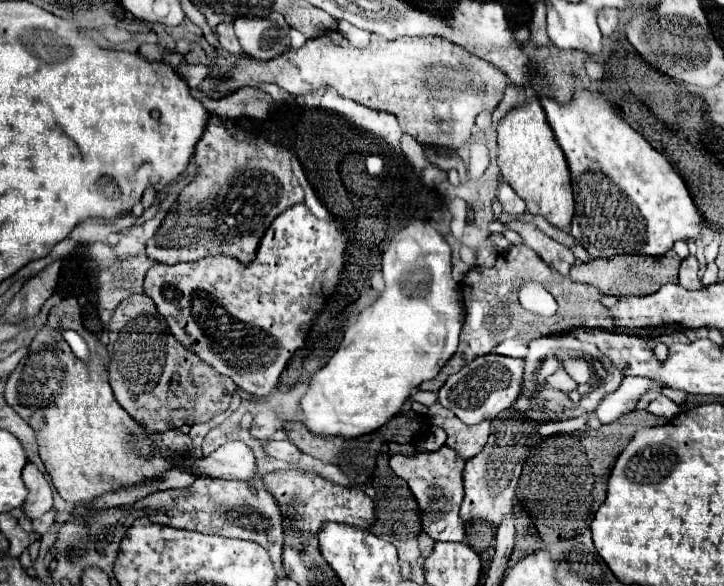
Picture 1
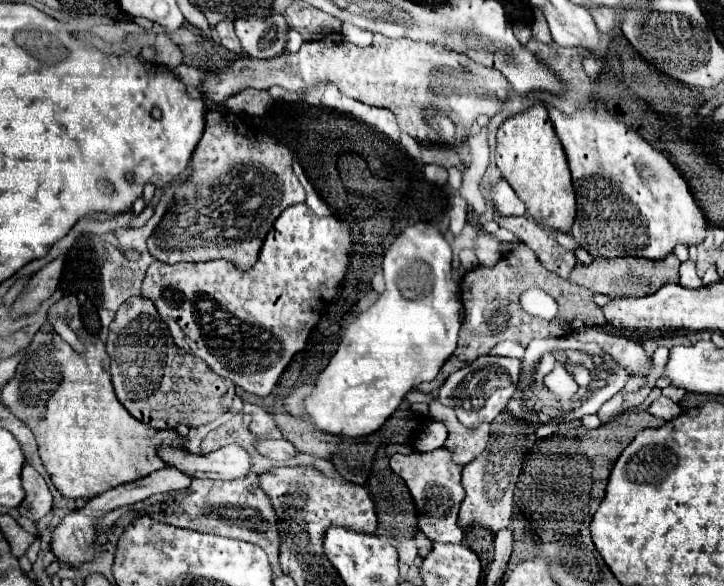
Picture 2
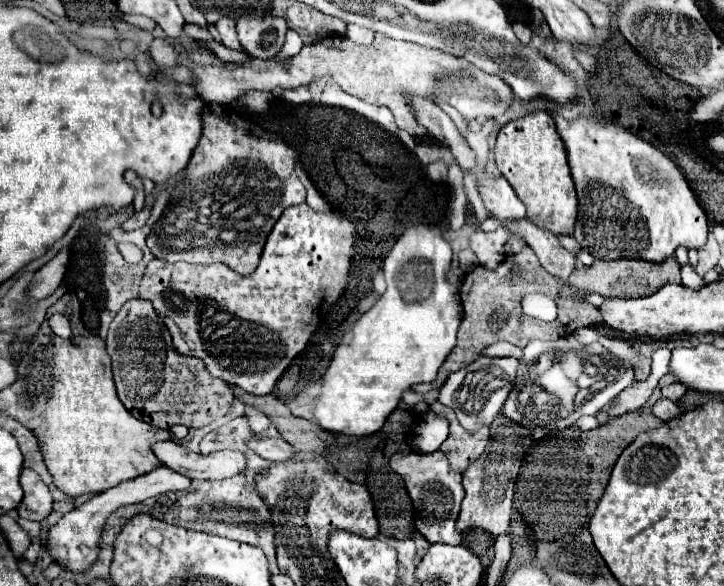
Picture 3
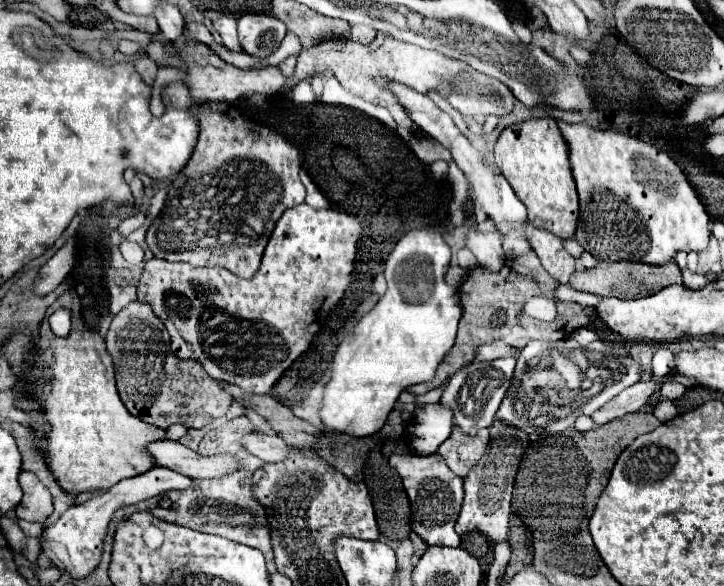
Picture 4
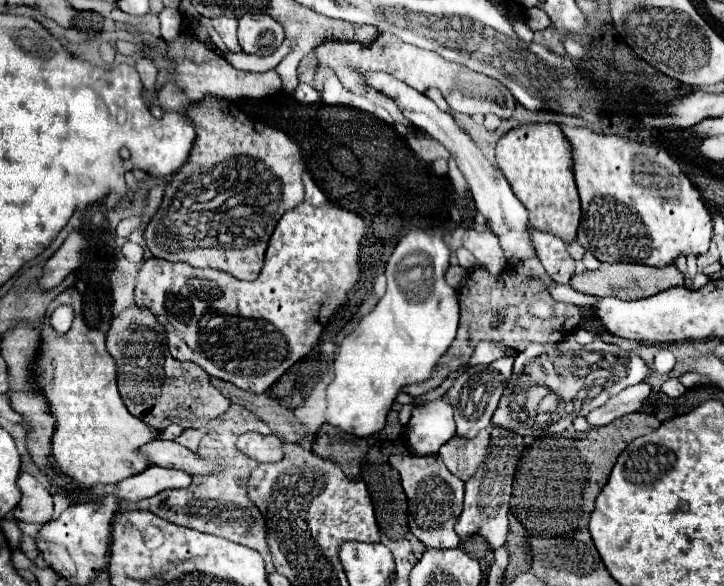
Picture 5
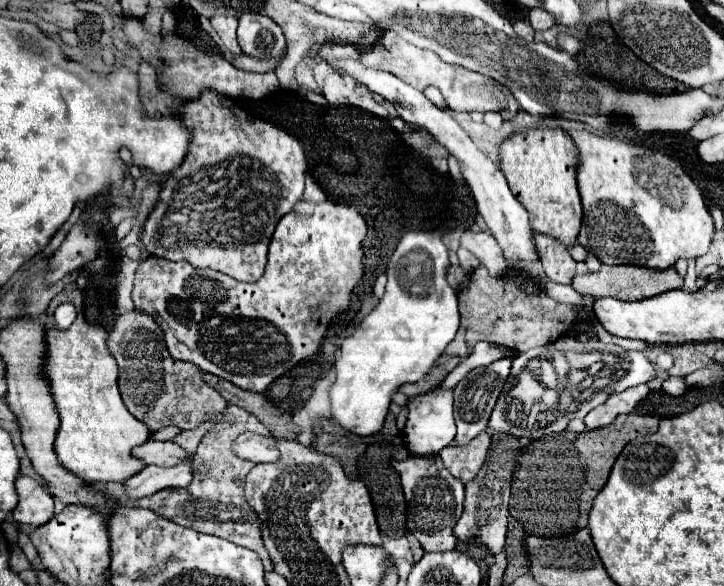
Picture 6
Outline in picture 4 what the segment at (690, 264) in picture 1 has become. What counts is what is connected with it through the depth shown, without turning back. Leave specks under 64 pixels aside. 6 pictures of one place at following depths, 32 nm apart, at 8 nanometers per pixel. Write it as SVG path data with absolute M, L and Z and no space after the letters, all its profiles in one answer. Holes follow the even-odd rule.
M682 270L682 276L684 276L684 284L686 284L688 288L702 288L702 286L708 282L706 276L692 274L692 272L688 272L688 270Z

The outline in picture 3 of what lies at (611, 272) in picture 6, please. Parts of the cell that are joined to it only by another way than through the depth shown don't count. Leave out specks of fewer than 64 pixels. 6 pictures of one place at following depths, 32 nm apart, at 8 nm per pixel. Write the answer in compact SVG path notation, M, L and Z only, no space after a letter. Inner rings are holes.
M668 258L662 264L650 264L644 260L596 260L590 268L580 268L570 274L568 284L584 290L584 292L596 292L604 298L616 296L616 298L642 298L658 292L662 286L680 282L680 264L676 258Z

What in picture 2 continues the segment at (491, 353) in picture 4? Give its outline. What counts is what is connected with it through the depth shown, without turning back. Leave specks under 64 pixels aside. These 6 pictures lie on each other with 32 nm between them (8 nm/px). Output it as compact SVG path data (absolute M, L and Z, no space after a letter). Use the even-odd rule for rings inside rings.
M504 340L504 342L498 342L488 354L492 354L492 356L512 356L512 358L522 358L522 356L524 356L524 348L522 348L518 342Z

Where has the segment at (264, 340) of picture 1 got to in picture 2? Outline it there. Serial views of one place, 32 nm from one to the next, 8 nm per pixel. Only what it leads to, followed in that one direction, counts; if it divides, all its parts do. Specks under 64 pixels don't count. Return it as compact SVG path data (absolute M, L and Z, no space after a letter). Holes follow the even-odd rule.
M296 204L286 208L274 222L260 250L260 258L250 272L240 272L226 260L200 264L164 264L154 260L146 270L142 296L154 302L178 348L202 358L214 374L232 380L246 392L268 396L274 392L274 386L292 356L306 346L306 340L318 322L318 308L322 310L322 306L338 294L350 258L350 234L352 228L346 220L316 216L306 204Z

